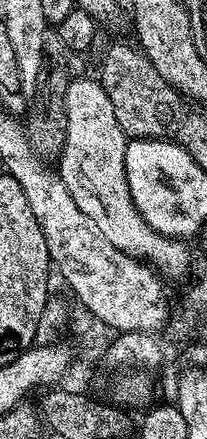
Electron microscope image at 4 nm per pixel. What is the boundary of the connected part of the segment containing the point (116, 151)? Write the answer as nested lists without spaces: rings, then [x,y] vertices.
[[[88,78],[76,79],[70,89],[66,89],[66,141],[58,156],[58,170],[62,181],[66,181],[70,197],[74,197],[74,205],[78,205],[78,209],[82,209],[86,217],[90,217],[98,233],[102,233],[102,237],[106,237],[106,241],[110,241],[114,249],[122,249],[122,253],[126,253],[131,259],[139,259],[151,265],[161,276],[184,275],[188,271],[189,244],[159,235],[141,218],[130,197],[130,185],[126,177],[126,149],[130,140],[118,125],[118,117],[114,117],[110,97],[106,97],[102,85],[95,78]]]

